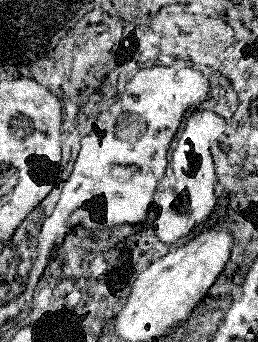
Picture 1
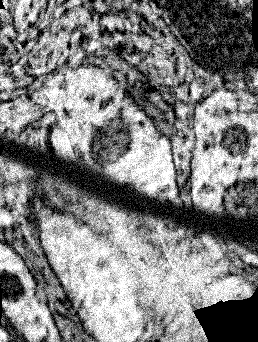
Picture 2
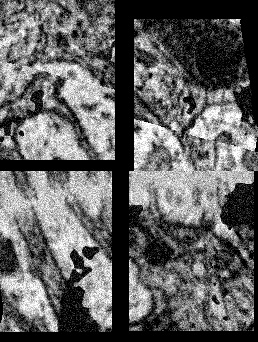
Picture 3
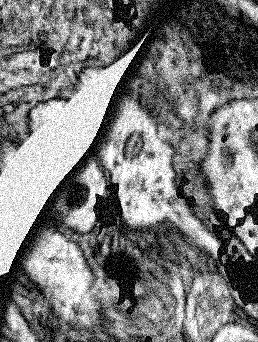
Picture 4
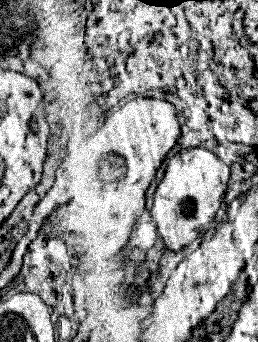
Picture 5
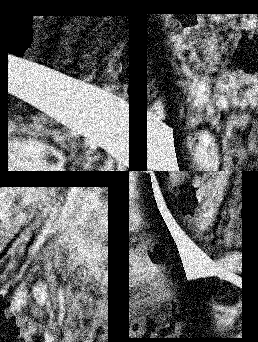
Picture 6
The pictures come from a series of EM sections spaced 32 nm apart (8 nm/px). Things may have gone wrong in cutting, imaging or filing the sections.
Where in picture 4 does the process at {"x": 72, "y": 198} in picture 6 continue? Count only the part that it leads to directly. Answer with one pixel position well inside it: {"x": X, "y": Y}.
{"x": 142, "y": 191}

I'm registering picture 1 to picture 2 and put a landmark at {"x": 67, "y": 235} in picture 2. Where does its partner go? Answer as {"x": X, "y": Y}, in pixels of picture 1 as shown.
{"x": 205, "y": 242}

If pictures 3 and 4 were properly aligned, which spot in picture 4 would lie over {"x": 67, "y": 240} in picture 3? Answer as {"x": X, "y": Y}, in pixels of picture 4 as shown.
{"x": 43, "y": 255}

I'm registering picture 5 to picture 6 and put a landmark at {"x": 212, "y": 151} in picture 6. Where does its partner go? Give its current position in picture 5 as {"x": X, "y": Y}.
{"x": 215, "y": 165}

